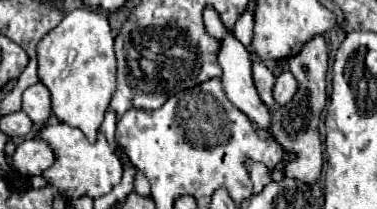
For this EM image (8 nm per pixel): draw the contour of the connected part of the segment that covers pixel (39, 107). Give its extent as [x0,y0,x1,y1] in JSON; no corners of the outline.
[23,83,51,125]

